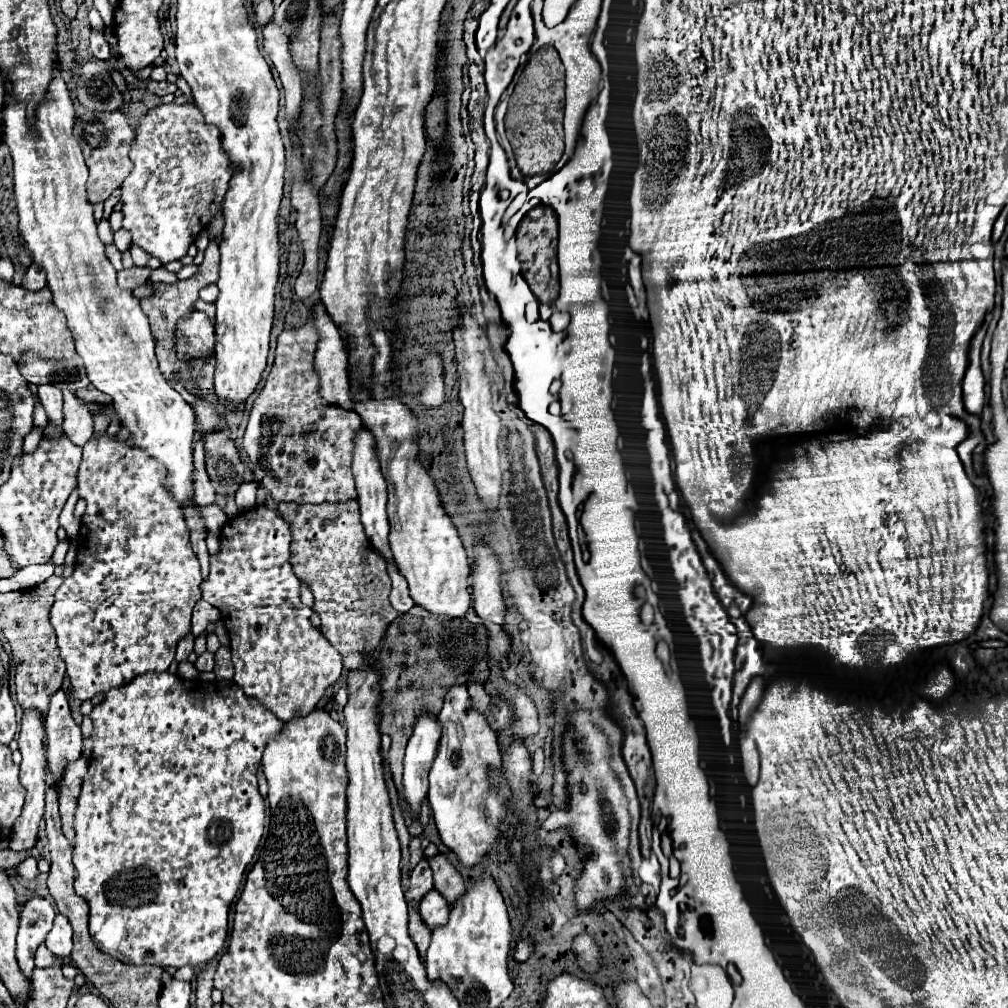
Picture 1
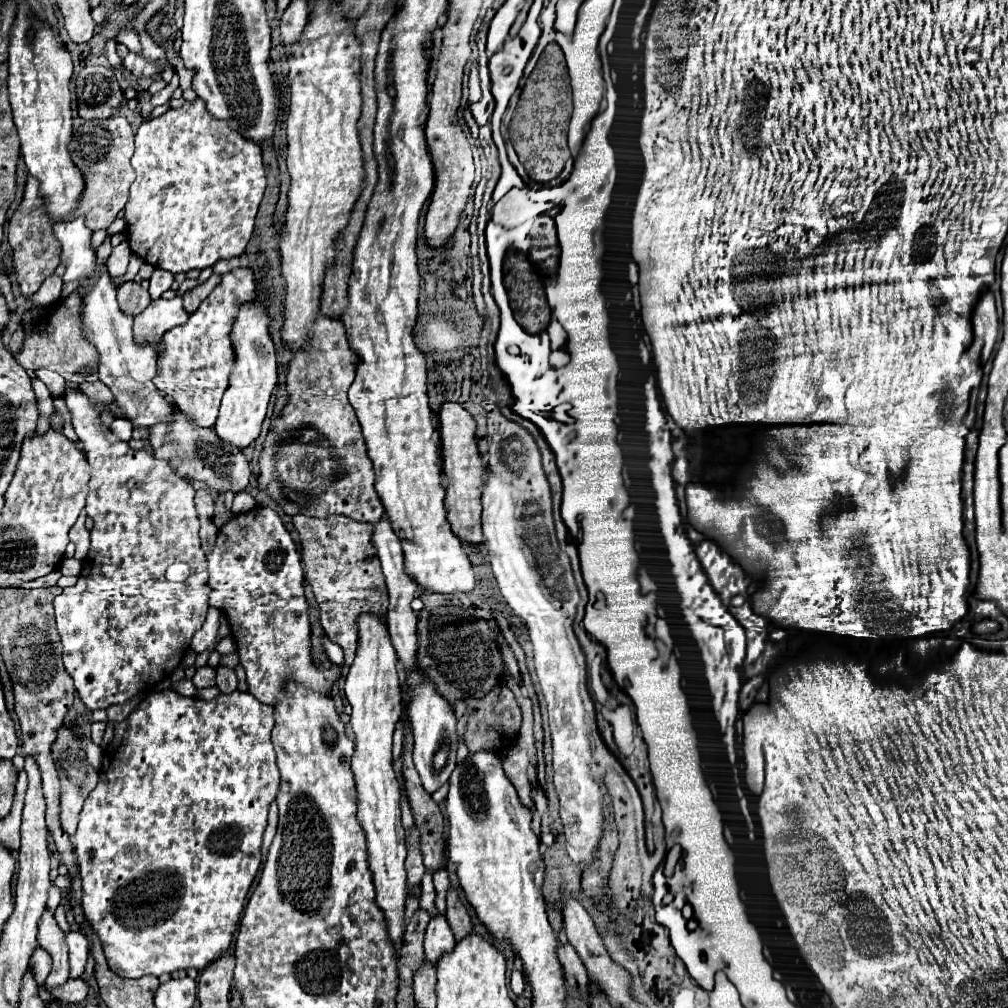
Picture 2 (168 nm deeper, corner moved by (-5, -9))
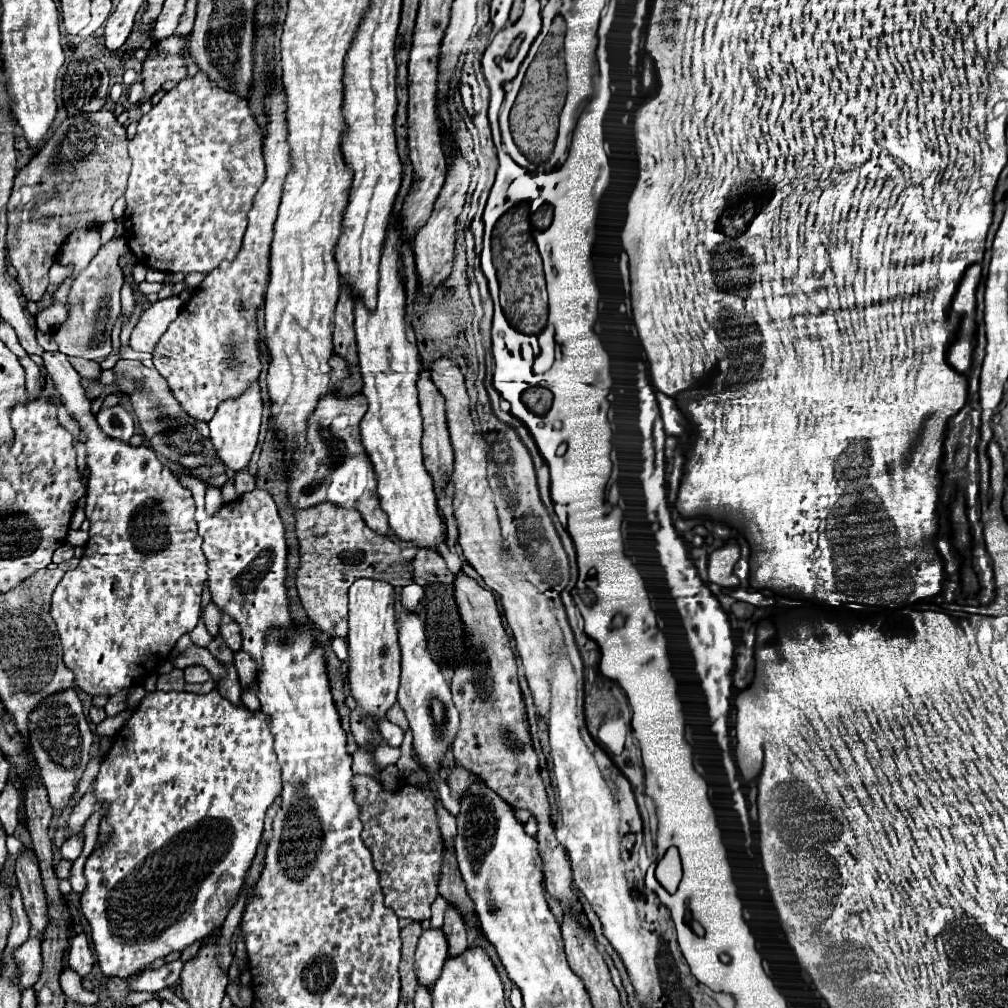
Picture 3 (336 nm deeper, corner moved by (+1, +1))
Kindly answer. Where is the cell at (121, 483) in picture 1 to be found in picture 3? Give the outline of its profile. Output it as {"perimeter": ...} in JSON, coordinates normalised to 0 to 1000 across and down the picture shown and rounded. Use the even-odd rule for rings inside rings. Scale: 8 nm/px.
{"perimeter":[[[43,349],[41,355],[55,379],[57,389],[61,391],[61,399],[74,413],[80,427],[86,429],[84,444],[88,464],[84,504],[84,512],[90,518],[88,538],[84,540],[78,562],[66,565],[61,579],[55,583],[51,611],[61,633],[63,657],[74,669],[74,679],[88,690],[112,690],[130,681],[134,675],[142,673],[146,665],[150,669],[156,661],[160,661],[174,643],[174,637],[195,621],[199,607],[199,587],[207,563],[199,546],[201,536],[191,514],[193,496],[188,486],[184,486],[178,476],[172,474],[172,468],[156,456],[150,444],[132,444],[130,440],[108,435],[100,429],[90,409],[90,399],[86,397],[78,379],[78,371],[63,349]]]}

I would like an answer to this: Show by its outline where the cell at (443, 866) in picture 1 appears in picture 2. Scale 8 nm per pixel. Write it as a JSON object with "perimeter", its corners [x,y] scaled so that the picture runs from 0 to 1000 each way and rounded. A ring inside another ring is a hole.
{"perimeter":[[[447,881],[443,885],[443,905],[441,905],[445,919],[451,925],[451,931],[457,933],[459,929],[463,929],[463,925],[467,925],[467,911],[459,899],[459,895],[455,893],[455,887],[451,881]]]}

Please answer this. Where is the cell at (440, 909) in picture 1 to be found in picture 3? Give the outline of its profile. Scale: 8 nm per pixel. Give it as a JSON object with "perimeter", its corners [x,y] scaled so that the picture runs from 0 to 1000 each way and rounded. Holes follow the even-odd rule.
{"perimeter":[[[422,923],[416,931],[412,944],[412,966],[418,978],[430,980],[434,968],[438,968],[439,956],[443,952],[443,933],[438,923]]]}

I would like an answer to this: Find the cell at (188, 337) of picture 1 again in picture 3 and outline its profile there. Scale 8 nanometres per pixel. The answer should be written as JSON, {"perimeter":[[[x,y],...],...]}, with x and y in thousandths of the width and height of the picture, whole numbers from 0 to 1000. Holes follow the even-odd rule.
{"perimeter":[[[267,71],[265,77],[269,79],[269,87],[263,95],[265,127],[261,139],[265,175],[261,185],[253,192],[241,244],[231,260],[219,260],[203,274],[197,286],[191,288],[178,315],[168,321],[168,327],[160,333],[160,339],[152,349],[152,361],[166,377],[180,405],[189,415],[201,419],[207,419],[211,415],[219,399],[239,393],[249,381],[253,381],[261,367],[257,351],[255,308],[261,302],[263,284],[267,278],[267,246],[271,238],[271,222],[279,200],[281,181],[287,169],[291,169],[285,143],[283,89],[275,87],[271,71]]]}

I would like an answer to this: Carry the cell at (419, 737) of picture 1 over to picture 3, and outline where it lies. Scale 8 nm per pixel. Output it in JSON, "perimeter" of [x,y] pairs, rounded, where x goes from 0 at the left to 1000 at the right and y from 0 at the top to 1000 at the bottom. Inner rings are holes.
{"perimeter":[[[396,585],[392,589],[392,607],[394,607],[394,621],[396,621],[396,639],[398,639],[398,681],[396,681],[396,698],[404,708],[406,720],[410,724],[410,738],[412,744],[420,756],[420,762],[430,768],[434,776],[434,786],[438,790],[439,800],[447,806],[447,810],[455,810],[455,794],[449,794],[445,780],[441,774],[436,770],[436,758],[445,740],[449,738],[449,732],[453,728],[455,720],[455,708],[453,702],[449,700],[445,679],[441,677],[436,661],[430,657],[428,649],[424,647],[424,637],[422,637],[422,619],[414,609],[398,609],[398,599],[396,599]],[[434,692],[441,700],[441,710],[439,710],[439,720],[438,726],[434,726],[434,718],[428,708],[428,694]]]}

